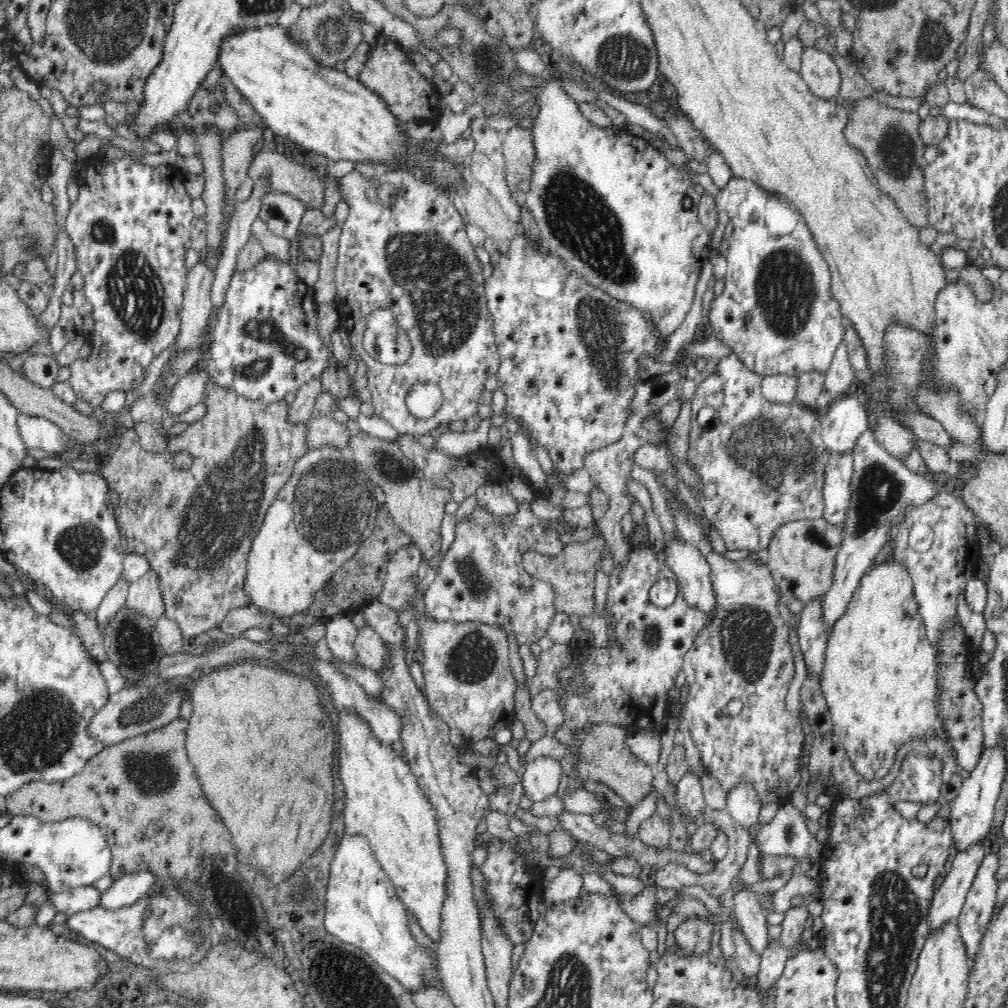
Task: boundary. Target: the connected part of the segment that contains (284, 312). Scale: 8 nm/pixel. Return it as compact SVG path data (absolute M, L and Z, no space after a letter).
M267 256L264 258L257 266L249 269L248 271L238 271L233 275L231 280L231 284L229 285L228 291L226 292L225 304L218 310L215 311L214 314L211 314L212 318L210 318L210 322L208 322L205 332L203 333L203 339L209 340L208 348L204 347L204 344L200 344L200 346L192 349L186 348L186 352L180 352L178 356L174 356L171 358L162 369L162 374L159 377L164 379L164 385L168 385L168 389L171 390L173 386L178 382L178 379L185 375L190 369L197 367L204 367L204 371L208 373L206 376L207 381L212 381L212 383L216 383L218 387L228 388L233 391L240 398L252 400L254 402L259 401L260 403L274 403L277 401L283 401L286 394L297 393L300 391L300 386L302 384L306 384L308 380L313 380L314 378L321 378L322 372L324 372L324 368L326 368L326 362L328 362L328 358L333 356L332 347L324 346L324 342L321 340L318 334L318 318L316 316L317 313L317 305L314 299L313 290L303 284L299 280L297 276L295 276L295 272L293 272L293 268L291 268L290 264L286 261L280 261L279 259L274 258L273 256Z

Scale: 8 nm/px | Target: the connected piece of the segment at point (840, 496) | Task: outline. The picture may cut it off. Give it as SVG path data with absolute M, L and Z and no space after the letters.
M830 453L824 461L823 517L832 525L843 526L849 505L853 456L850 453Z

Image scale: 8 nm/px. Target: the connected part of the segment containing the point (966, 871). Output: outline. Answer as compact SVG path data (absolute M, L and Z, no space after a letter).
M984 839L960 851L949 864L948 874L940 889L933 894L929 917L933 929L937 931L942 925L957 922L967 892L972 887L982 859L991 847L991 840Z

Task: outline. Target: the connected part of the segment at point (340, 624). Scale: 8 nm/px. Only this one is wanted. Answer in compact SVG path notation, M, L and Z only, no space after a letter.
M338 613L325 622L327 646L334 657L340 660L355 660L355 638L358 629L351 623L350 616Z

